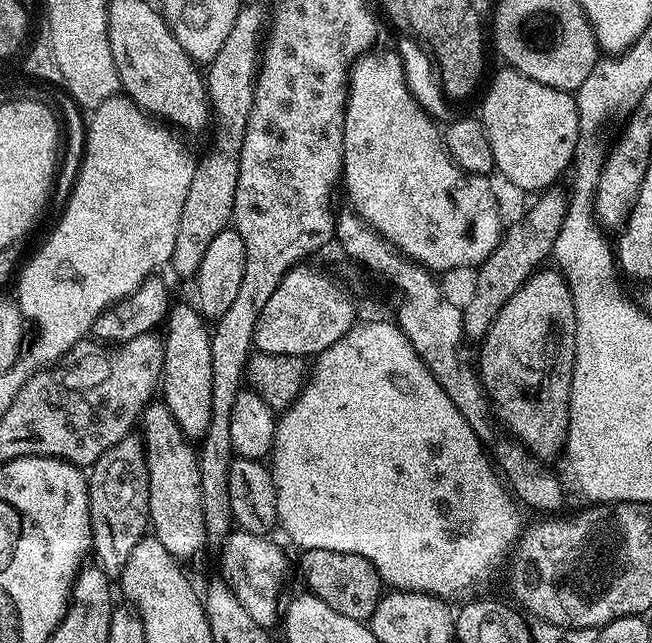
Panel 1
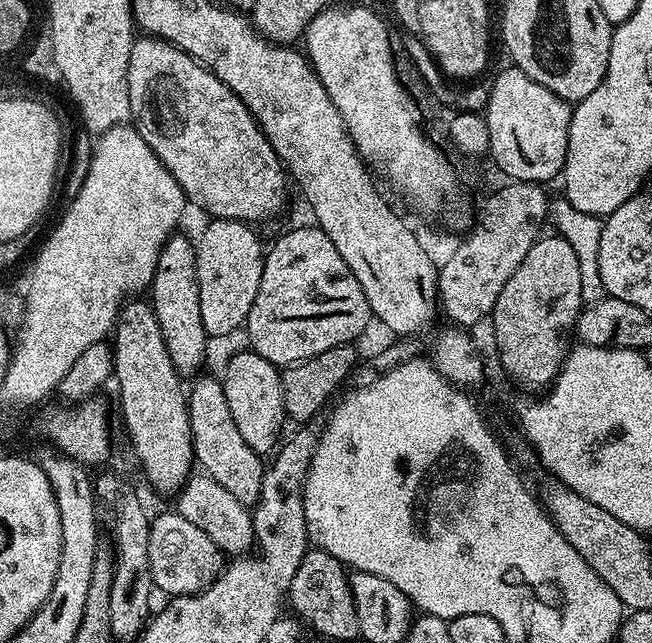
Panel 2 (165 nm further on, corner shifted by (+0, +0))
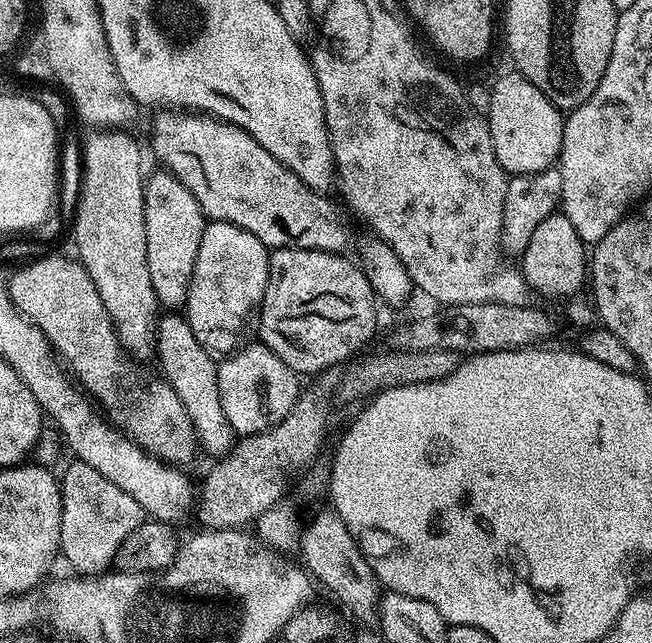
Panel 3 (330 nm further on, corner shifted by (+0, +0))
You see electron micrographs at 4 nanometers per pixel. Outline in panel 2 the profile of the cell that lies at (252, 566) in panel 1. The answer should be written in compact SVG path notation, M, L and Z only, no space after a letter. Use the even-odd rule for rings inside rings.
M169 510L164 512L160 517L153 519L148 525L148 569L152 575L152 583L157 589L160 588L165 592L165 597L174 596L193 596L195 592L201 592L203 588L208 588L215 582L216 577L220 575L226 564L225 553L220 551L220 547L210 538L206 538L206 534L202 534L202 530L198 530L198 526L194 526L194 522L186 522L186 518L182 518L179 512Z

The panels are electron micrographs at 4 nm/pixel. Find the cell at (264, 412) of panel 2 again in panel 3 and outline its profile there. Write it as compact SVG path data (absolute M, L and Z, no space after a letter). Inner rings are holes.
M262 342L255 343L245 343L232 355L223 357L218 364L218 398L222 398L222 411L226 414L230 426L236 431L237 437L253 436L282 422L282 418L290 414L302 392L301 377L298 373L286 366L286 362L282 362L282 358L274 354L274 350L270 350Z

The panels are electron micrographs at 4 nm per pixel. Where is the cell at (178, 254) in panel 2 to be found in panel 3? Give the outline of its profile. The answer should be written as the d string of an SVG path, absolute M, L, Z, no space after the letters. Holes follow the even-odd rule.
M159 170L144 181L144 217L146 218L146 266L150 266L150 286L154 286L157 305L164 310L180 310L187 305L194 258L206 217L198 198L167 170Z

